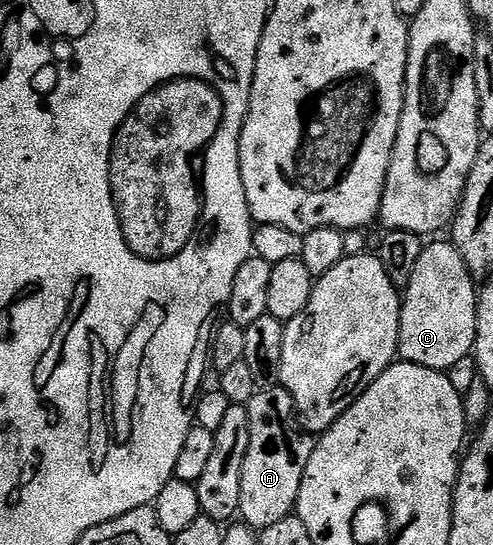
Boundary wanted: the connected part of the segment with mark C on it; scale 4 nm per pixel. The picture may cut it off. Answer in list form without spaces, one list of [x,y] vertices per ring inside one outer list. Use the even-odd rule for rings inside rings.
[[[454,242],[424,246],[413,277],[402,292],[399,308],[399,353],[404,363],[447,373],[462,358],[469,358],[477,337],[477,283]]]

